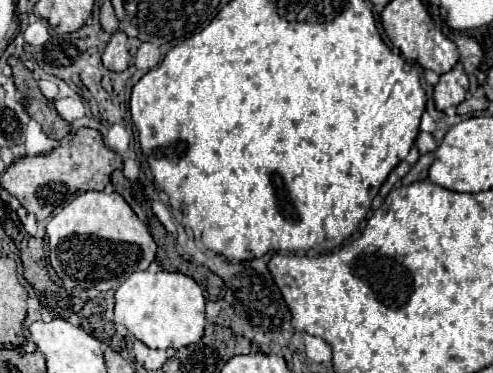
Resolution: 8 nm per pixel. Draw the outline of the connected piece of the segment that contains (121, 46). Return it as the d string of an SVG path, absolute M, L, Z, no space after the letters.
M122 30L112 34L112 38L104 50L104 56L102 56L102 62L108 70L122 72L128 68L131 58L141 45L141 41L137 38L133 38L131 42L128 40L130 40L129 37Z

